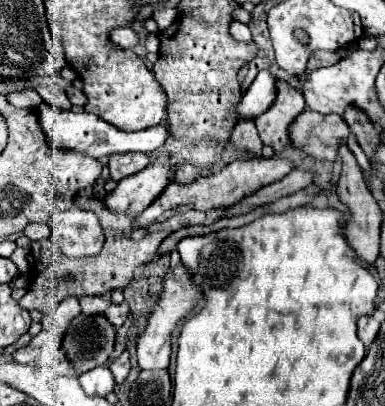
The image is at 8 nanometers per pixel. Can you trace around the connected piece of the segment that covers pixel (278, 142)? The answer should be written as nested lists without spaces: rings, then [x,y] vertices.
[[[277,78],[275,102],[269,106],[265,114],[255,118],[255,126],[265,146],[271,146],[275,152],[293,148],[289,126],[303,110],[305,110],[303,94],[297,88],[293,88],[289,82]]]

